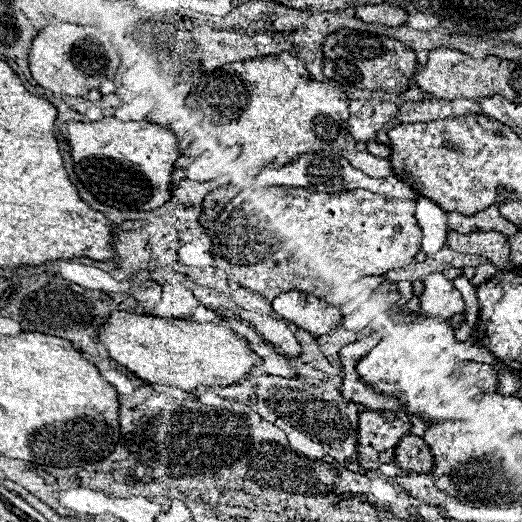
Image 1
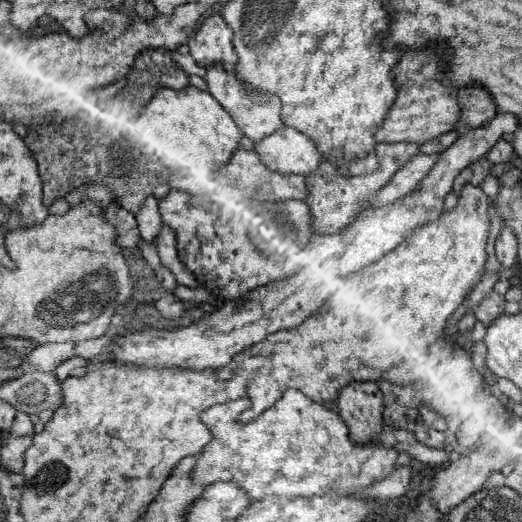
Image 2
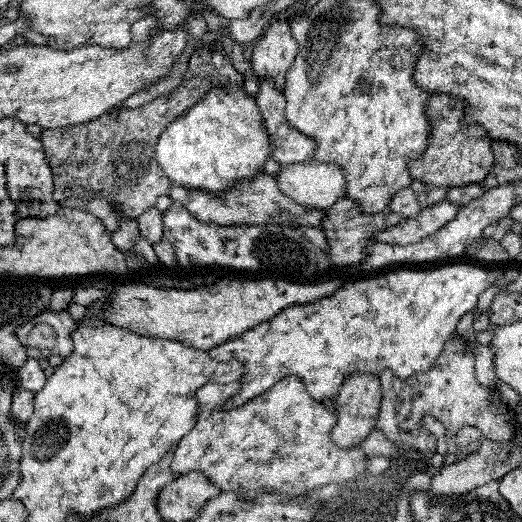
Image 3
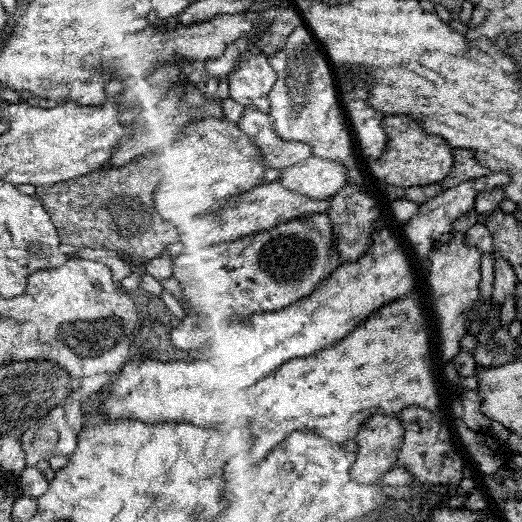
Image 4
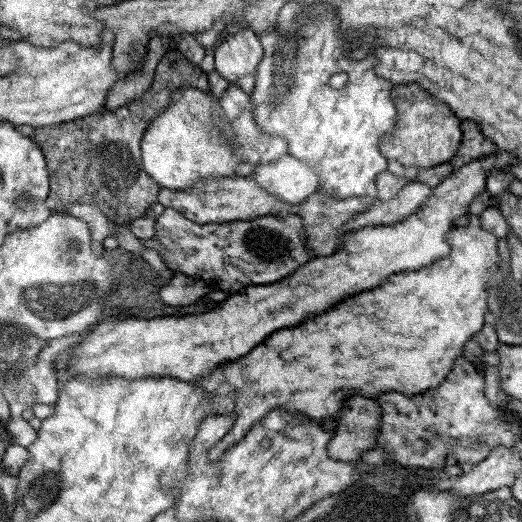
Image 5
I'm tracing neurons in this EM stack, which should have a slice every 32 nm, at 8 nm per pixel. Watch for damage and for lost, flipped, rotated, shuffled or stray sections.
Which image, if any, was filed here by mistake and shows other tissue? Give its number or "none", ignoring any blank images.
1

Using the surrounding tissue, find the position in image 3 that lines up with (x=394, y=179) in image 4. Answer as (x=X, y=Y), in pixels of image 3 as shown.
(x=433, y=179)

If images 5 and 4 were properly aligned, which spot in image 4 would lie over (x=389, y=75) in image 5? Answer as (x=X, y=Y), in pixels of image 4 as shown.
(x=379, y=107)

